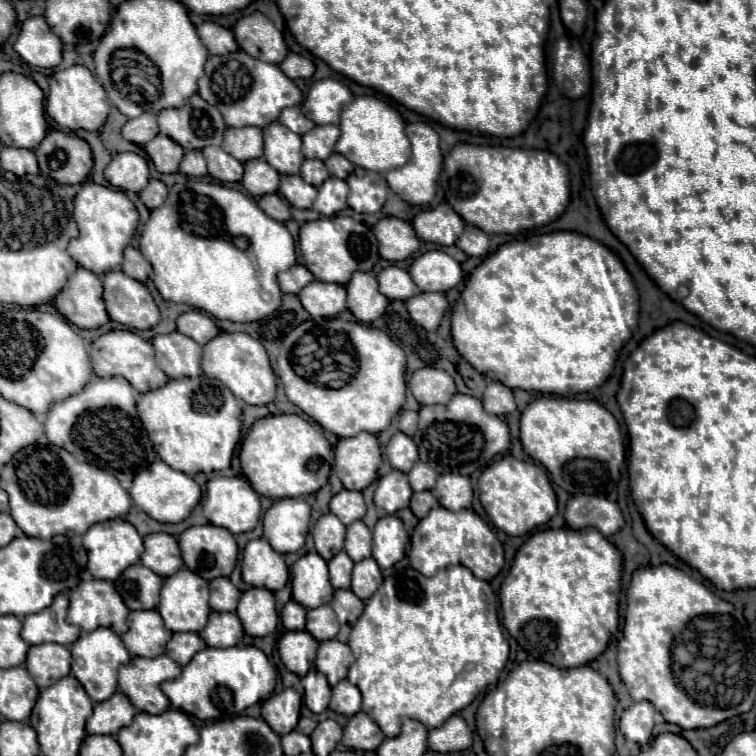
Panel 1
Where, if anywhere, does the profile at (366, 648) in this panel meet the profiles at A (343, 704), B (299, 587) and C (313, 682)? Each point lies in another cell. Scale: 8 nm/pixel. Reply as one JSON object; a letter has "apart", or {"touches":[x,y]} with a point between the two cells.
{"A":{"touches":[357,688]},"B":"apart","C":"apart"}

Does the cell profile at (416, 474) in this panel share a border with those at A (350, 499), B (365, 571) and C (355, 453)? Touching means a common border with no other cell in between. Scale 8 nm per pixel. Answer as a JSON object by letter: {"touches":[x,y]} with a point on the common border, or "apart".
{"A":"apart","B":"apart","C":"apart"}

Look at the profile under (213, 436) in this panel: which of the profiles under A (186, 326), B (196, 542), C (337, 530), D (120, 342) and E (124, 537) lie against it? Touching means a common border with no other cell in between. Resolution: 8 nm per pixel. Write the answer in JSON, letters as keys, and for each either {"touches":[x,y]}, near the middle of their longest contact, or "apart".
{"A":"apart","B":"apart","C":"apart","D":{"touches":[153,389]},"E":"apart"}

